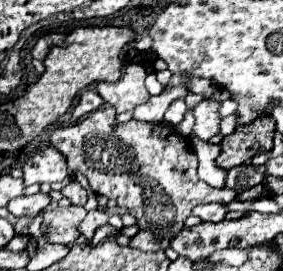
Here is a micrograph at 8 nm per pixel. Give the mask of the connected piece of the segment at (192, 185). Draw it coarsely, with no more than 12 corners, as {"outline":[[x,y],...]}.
{"outline":[[112,106],[50,144],[166,250],[194,206],[236,198],[198,178],[174,128]]}

